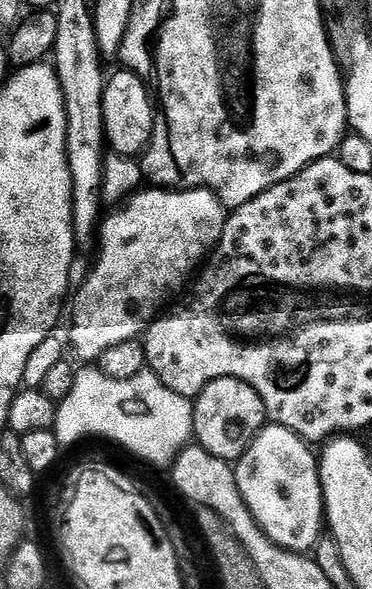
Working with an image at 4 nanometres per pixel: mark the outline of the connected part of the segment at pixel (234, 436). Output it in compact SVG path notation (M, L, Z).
M237 378L214 380L194 400L192 432L195 441L203 450L218 456L223 462L232 464L240 459L265 425L263 400L258 392L254 392L254 388L250 388L250 384Z

